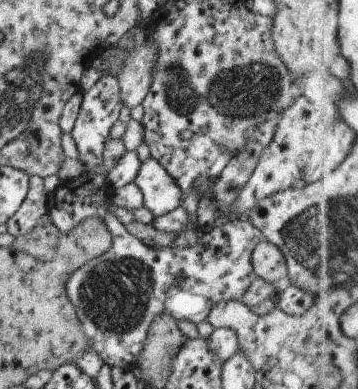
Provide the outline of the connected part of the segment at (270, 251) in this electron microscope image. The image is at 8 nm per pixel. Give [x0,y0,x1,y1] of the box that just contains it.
[250,239,286,284]

